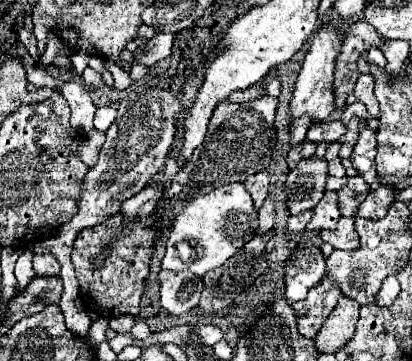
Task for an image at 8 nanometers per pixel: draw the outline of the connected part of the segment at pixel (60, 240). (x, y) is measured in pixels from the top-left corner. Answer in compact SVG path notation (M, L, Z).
M146 88L146 90L130 92L120 102L118 116L106 132L106 142L100 150L100 160L82 178L82 192L80 192L80 198L78 198L78 212L74 214L72 220L64 222L58 228L56 236L46 238L36 248L32 248L32 254L50 252L52 256L58 258L58 262L62 266L60 278L63 282L59 307L64 312L66 326L78 336L88 334L88 330L92 326L92 320L88 318L86 312L82 312L74 306L76 298L80 296L76 272L74 272L74 266L70 262L70 252L72 252L74 240L84 228L92 228L96 224L102 224L106 218L118 214L122 204L128 198L132 198L134 194L138 194L150 182L150 178L156 172L160 172L160 168L164 166L164 162L168 158L170 144L174 140L174 112L178 112L178 100L170 90Z

